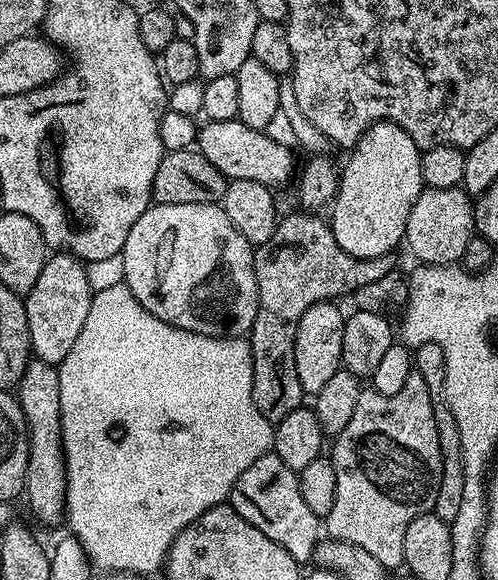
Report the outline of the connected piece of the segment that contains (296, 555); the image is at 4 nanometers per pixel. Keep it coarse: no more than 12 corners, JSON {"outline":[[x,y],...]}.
{"outline":[[274,451],[241,471],[229,504],[310,562],[321,519]]}

